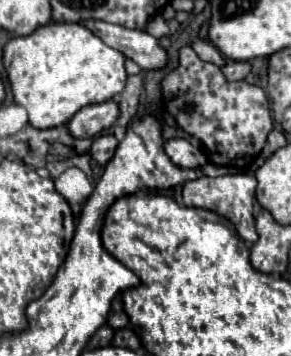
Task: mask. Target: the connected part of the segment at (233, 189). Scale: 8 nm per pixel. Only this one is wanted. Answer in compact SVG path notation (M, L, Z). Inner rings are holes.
M231 174L231 176L217 176L217 178L201 176L197 180L183 184L183 204L213 210L213 212L225 216L227 220L231 220L235 224L235 228L243 240L255 242L257 240L257 230L255 230L255 220L253 220L255 188L257 188L257 180L255 180L255 176L249 176L249 174Z

